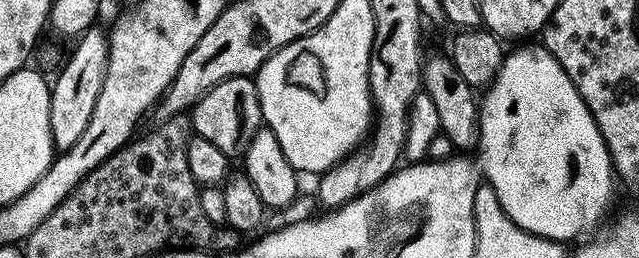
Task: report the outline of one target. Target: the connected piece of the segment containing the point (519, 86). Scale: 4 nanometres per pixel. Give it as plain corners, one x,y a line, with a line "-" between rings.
537,46
537,48
521,48
518,52
510,51
505,57
505,64
499,70
495,82
490,84
484,93
479,107
481,109
481,139
479,141
481,172
486,176
484,179
497,191
503,210
514,220
515,225
532,233
557,234
553,232
593,232
604,222
605,215
613,204
613,180
615,182
613,155
609,153
607,142
591,110
587,110
579,90
573,85
563,66
559,66
559,62
547,49

